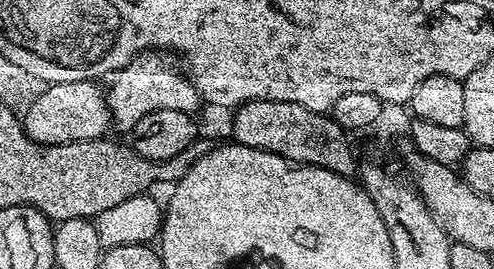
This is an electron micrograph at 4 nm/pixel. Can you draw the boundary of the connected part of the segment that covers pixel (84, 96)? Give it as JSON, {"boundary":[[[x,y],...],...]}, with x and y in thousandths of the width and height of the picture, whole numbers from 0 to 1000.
{"boundary":[[[148,297],[146,309],[99,312],[95,331],[53,413],[43,457],[69,528],[126,539],[134,528],[200,520],[223,472],[221,387],[213,342],[188,297]]]}

